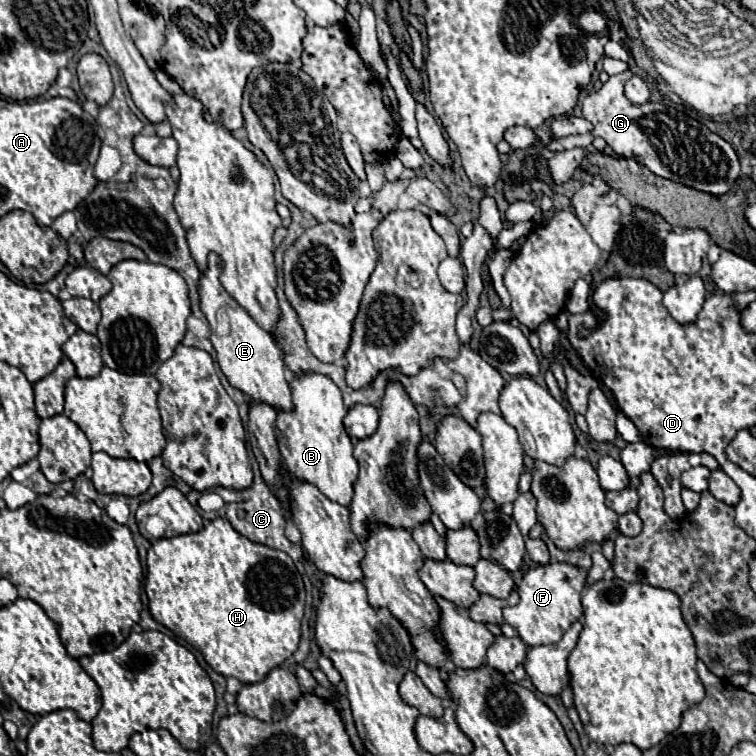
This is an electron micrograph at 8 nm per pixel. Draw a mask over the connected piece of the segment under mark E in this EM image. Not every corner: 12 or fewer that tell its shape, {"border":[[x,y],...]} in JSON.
{"border":[[209,256],[201,310],[229,384],[291,412],[281,348],[219,284]]}

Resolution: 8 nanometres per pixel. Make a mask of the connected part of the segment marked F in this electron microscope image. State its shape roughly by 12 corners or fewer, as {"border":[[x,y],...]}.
{"border":[[535,566],[503,618],[527,646],[555,644],[583,618],[587,570]]}

